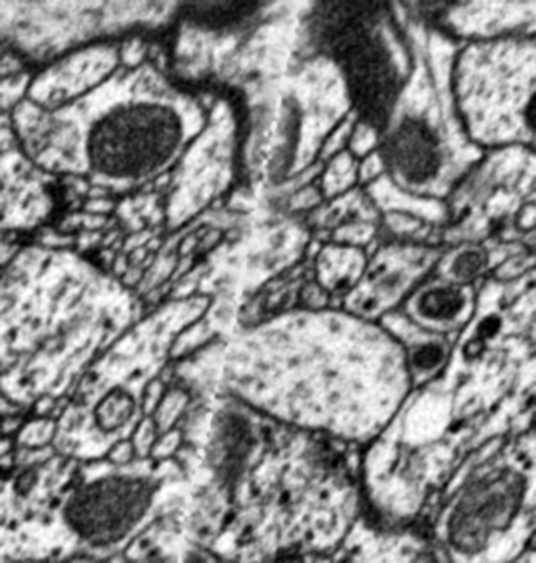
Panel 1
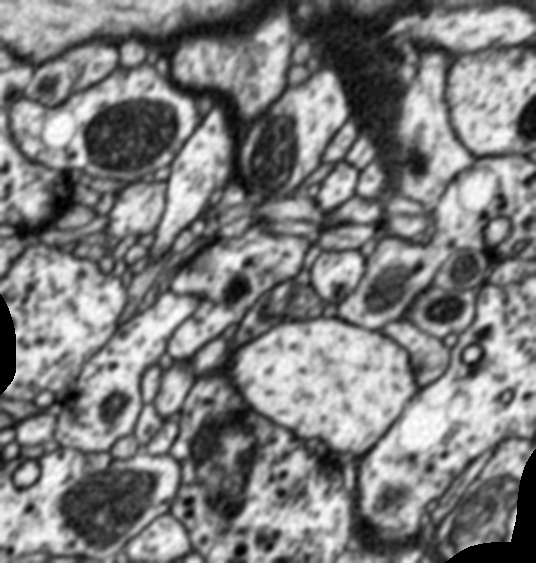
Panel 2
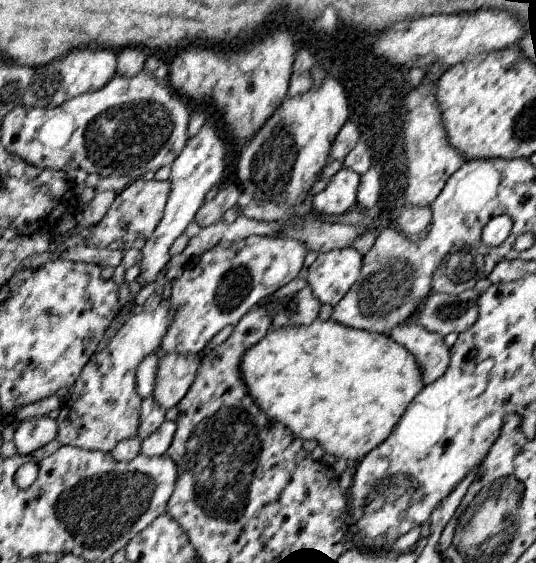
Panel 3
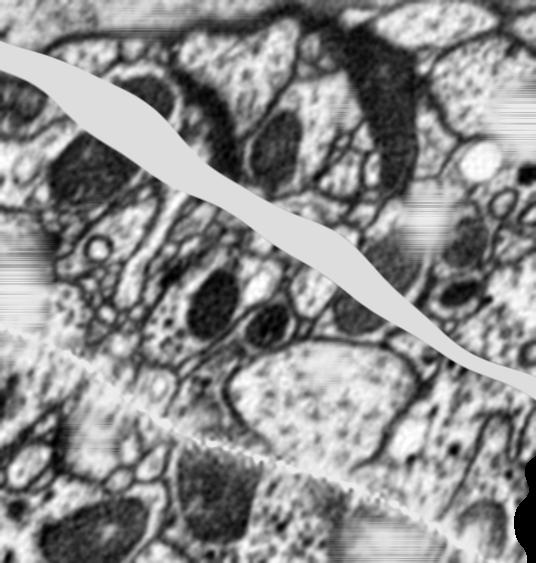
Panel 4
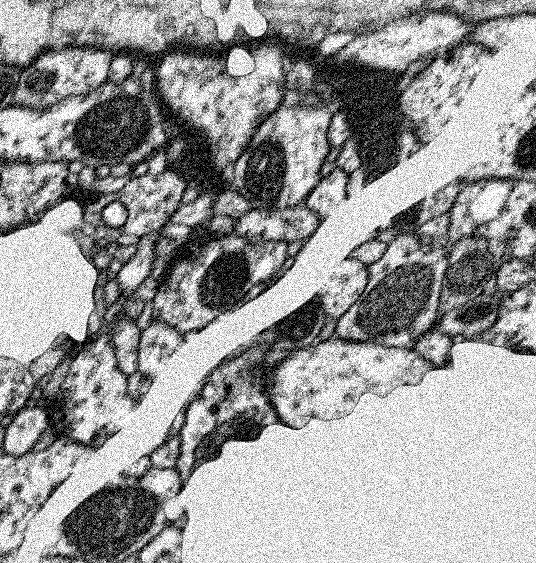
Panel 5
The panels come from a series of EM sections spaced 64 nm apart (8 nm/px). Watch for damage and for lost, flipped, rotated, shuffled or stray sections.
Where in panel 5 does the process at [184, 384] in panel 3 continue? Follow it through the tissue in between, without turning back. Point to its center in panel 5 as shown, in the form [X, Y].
[162, 348]

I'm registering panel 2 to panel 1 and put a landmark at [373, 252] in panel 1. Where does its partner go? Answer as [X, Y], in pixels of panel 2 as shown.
[372, 258]

